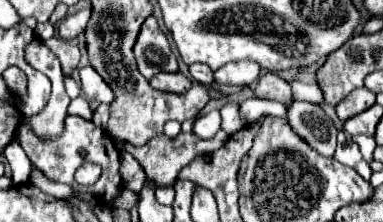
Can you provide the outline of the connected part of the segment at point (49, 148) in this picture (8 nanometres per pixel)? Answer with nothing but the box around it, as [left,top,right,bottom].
[20,116,122,206]

